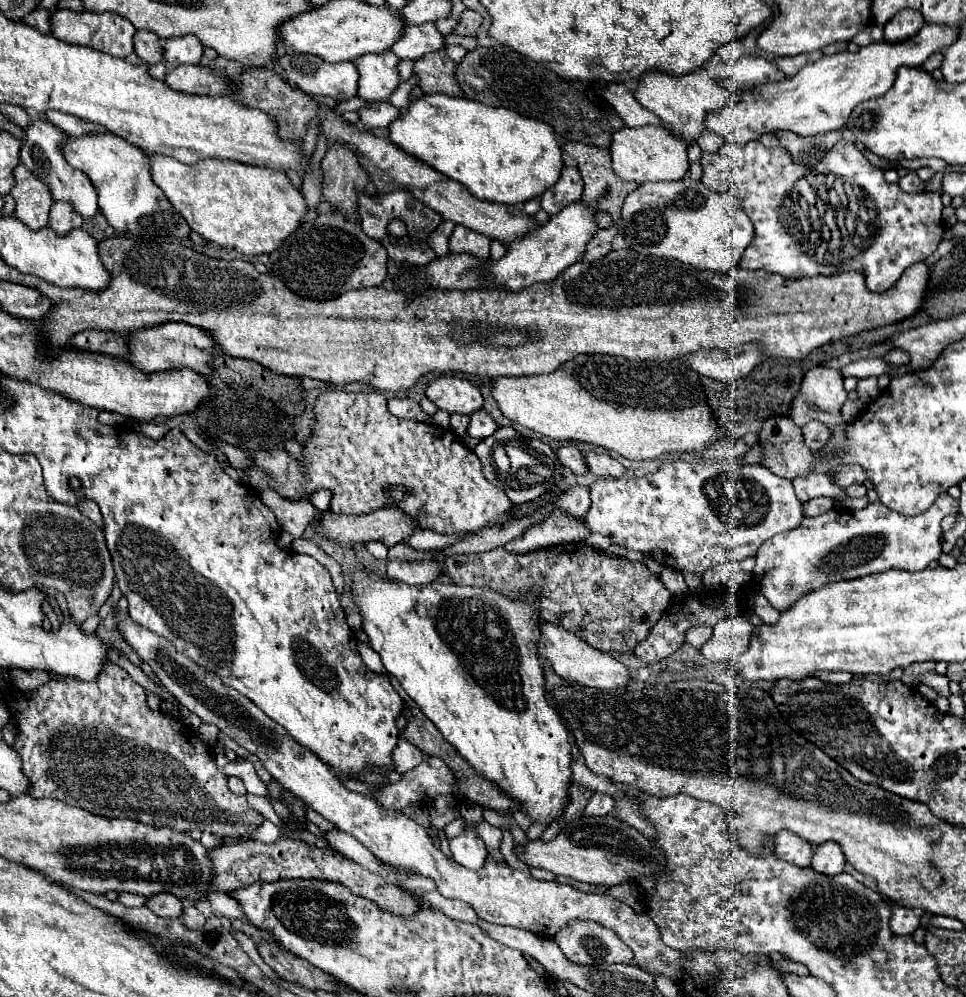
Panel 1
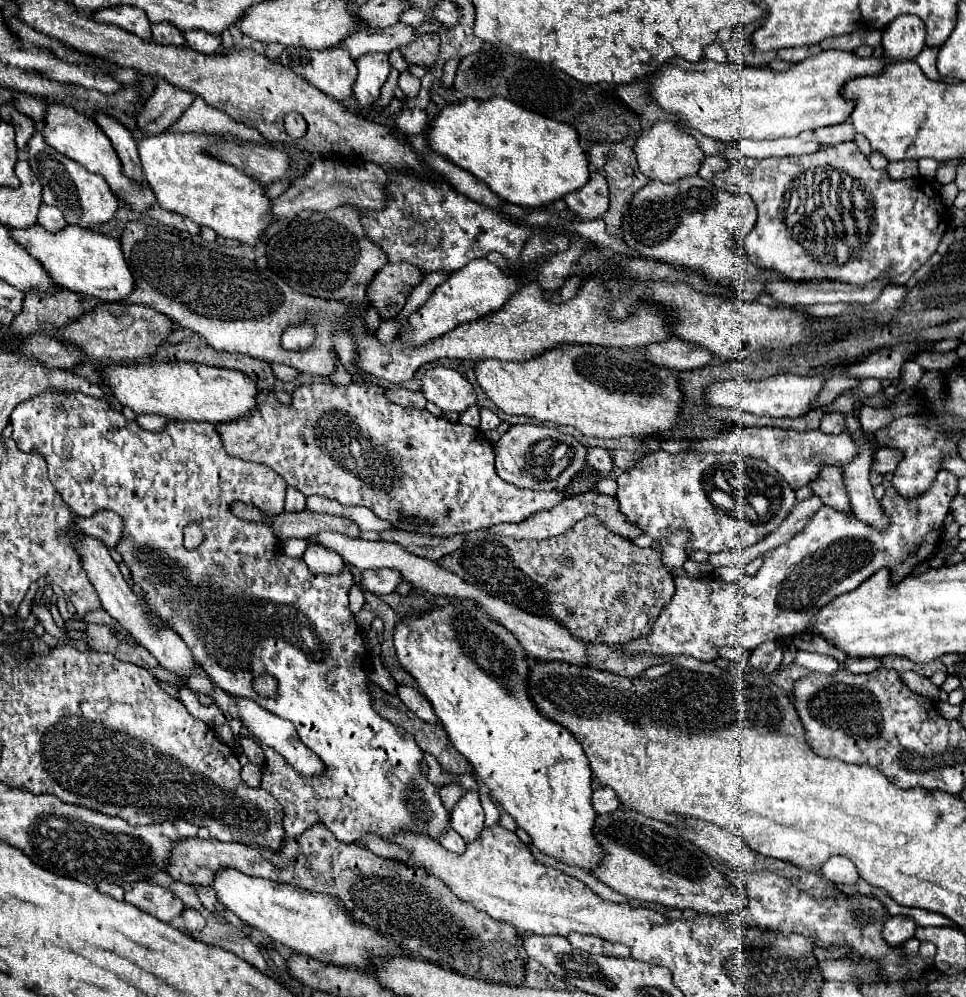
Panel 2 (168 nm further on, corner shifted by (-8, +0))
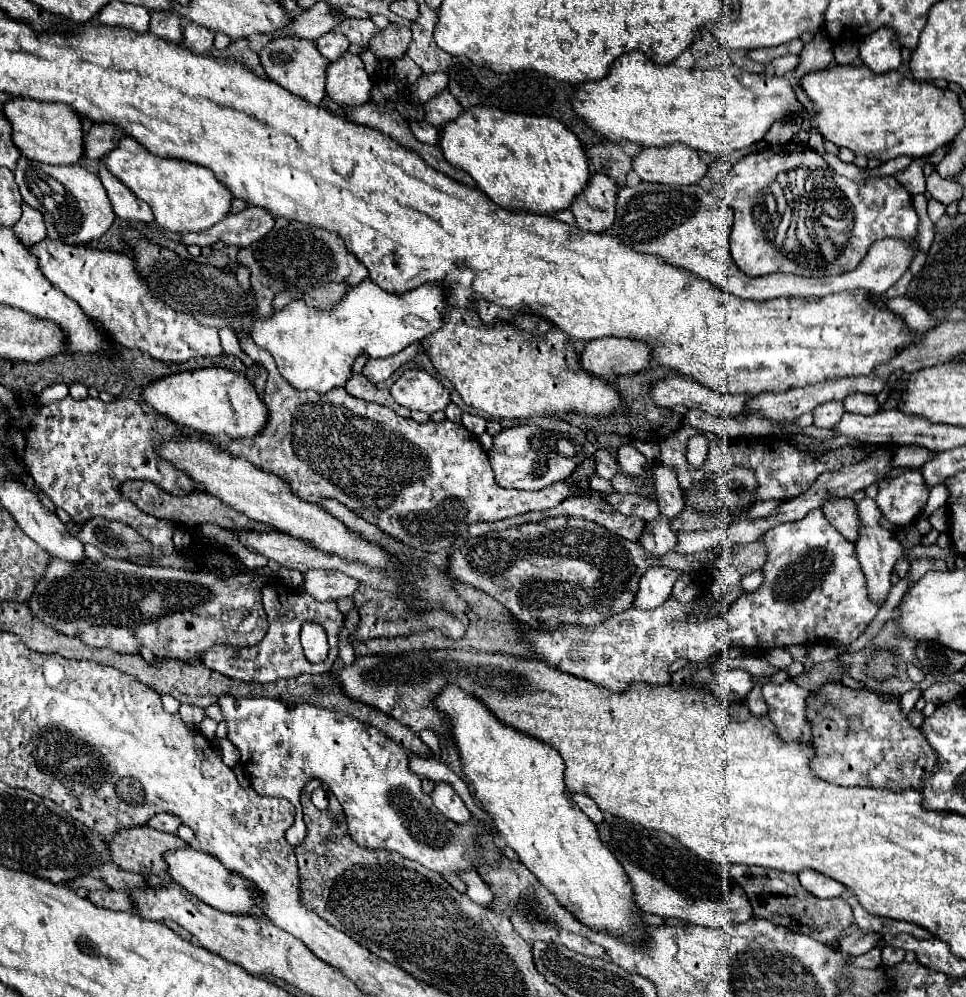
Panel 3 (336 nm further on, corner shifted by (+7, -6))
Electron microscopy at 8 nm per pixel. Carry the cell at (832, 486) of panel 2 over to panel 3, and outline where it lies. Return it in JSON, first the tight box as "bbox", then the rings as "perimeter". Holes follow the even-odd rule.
{"bbox":[821,498,857,542],"perimeter":[[[829,498],[821,506],[821,512],[845,538],[849,538],[849,542],[857,538],[857,514],[851,498]]]}

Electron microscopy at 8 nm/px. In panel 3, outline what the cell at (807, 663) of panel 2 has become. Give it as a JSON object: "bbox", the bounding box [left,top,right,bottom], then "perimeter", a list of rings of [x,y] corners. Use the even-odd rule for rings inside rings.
{"bbox":[765,648,793,670],"perimeter":[[[783,648],[769,650],[769,652],[765,654],[765,658],[767,658],[767,662],[769,662],[773,668],[777,668],[777,670],[787,670],[787,668],[793,664],[793,656],[791,656],[787,650],[783,650]]]}

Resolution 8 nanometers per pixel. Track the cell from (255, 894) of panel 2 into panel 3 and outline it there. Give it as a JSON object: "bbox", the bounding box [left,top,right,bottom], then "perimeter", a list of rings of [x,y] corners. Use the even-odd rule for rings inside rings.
{"bbox":[167,848,255,914],"perimeter":[[[185,848],[179,852],[169,852],[167,854],[167,864],[169,864],[169,874],[171,878],[181,884],[185,890],[189,890],[193,896],[197,896],[201,902],[213,906],[215,910],[221,910],[225,914],[255,914],[255,886],[243,878],[241,874],[229,872],[225,866],[221,866],[221,862],[217,862],[217,858],[195,850],[195,848]]]}

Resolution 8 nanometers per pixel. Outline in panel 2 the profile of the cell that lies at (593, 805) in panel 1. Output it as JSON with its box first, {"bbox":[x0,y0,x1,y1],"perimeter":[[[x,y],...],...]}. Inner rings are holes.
{"bbox":[592,786,620,814],"perimeter":[[[600,786],[592,792],[592,804],[594,804],[594,810],[598,814],[610,814],[620,806],[616,794],[608,786]]]}

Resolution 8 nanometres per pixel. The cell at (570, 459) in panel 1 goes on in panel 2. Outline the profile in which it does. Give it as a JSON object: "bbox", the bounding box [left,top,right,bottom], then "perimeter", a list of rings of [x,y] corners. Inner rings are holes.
{"bbox":[588,448,614,472],"perimeter":[[[590,448],[588,450],[588,464],[598,470],[598,472],[612,472],[614,470],[614,464],[612,464],[612,454],[604,448]]]}

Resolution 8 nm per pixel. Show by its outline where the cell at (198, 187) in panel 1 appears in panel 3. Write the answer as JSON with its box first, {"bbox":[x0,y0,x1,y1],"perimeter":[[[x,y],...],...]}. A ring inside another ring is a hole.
{"bbox":[105,136,233,232],"perimeter":[[[125,136],[105,158],[111,174],[115,174],[129,190],[153,210],[155,222],[169,232],[203,232],[221,222],[231,212],[233,194],[207,168],[197,164],[161,158],[145,150],[131,136]]]}

